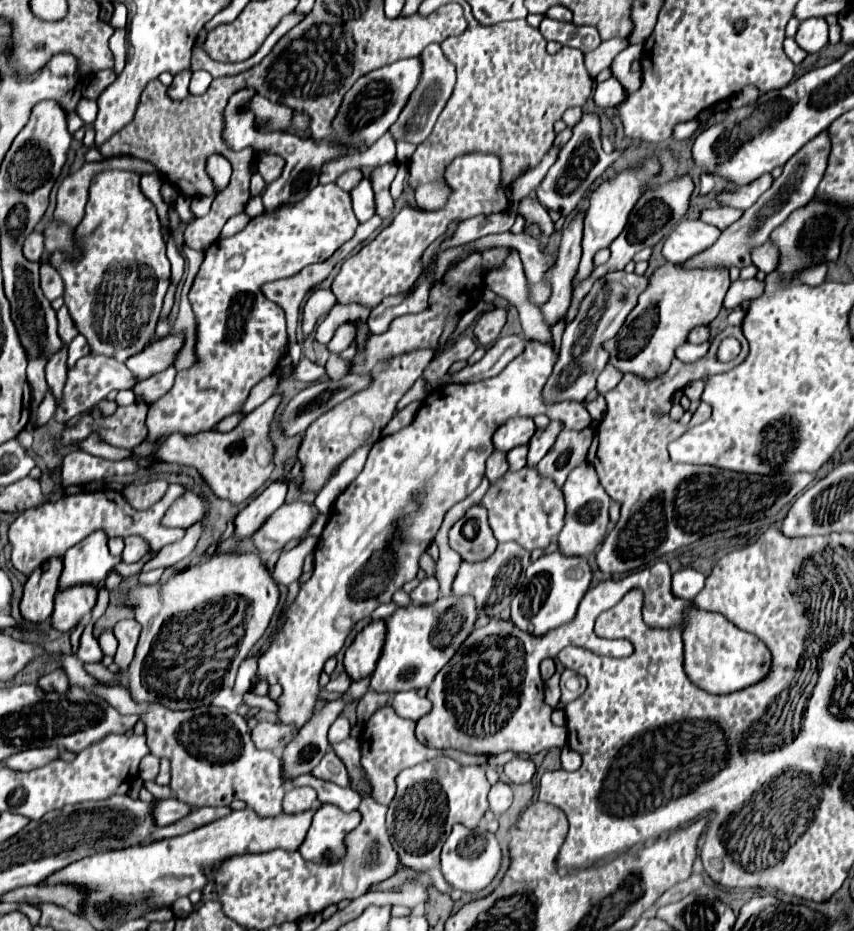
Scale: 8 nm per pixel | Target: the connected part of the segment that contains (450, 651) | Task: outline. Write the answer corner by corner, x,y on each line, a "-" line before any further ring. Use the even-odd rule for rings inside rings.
439,598
429,606
409,604
405,608
397,608
387,620
385,646
381,650
377,668
371,676
371,688
375,692
401,692
401,690
417,690
427,688
435,674
451,660
461,642
473,630
477,618
473,598

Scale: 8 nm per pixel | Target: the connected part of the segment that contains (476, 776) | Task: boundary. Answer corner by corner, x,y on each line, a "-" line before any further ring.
449,756
433,758
425,764
405,768
395,778
397,794
387,810
387,830
391,846
399,854
399,862
407,868
423,872
431,882
447,892
447,882
439,870
439,852
455,822
477,828
489,808
487,794
491,784
485,778
483,766
461,766

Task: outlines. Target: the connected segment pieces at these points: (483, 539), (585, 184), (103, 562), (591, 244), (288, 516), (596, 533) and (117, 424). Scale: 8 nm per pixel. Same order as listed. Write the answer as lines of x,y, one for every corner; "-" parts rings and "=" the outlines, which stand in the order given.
471,506
465,516
455,522
449,530
449,546
461,554
465,562
481,562
495,552
497,540
483,506
=
587,112
583,114
583,118
571,128
573,136
571,140
559,150
559,156
555,160
555,164
549,168
545,180
541,182
541,186
537,188
537,200
551,208
551,210
559,210
561,214
569,214
577,202
581,200
581,196
585,194
585,190
609,168
609,164
615,160
613,156
603,152
601,146
601,124
599,124
599,114
595,112
=
93,532
89,534
89,538
73,546
73,550
65,552
59,590
67,590
81,584
99,586
115,564
119,564
119,560
109,554
105,534
=
649,158
643,162
643,166
639,170
627,170
627,172
621,172
617,174
615,178
603,182
589,198
589,210
585,214
585,230
583,230
583,258
581,258
581,264
579,264
579,270
573,278
573,288
579,286
583,280
587,280
595,268
593,264
593,256
603,250
603,248
609,248
609,244
621,234
621,230
625,228
625,222
627,222
627,216
629,212
633,210
637,198
641,196
641,190
643,186
647,184
647,180
659,172
659,162
=
291,502
283,504
273,512
267,522
253,534
253,542
261,556
269,556
281,550
289,540
301,540
307,536
315,524
319,510
309,502
=
587,462
577,466
569,474
567,482
563,484
563,494
565,494
565,502
567,502
567,512
565,512
565,526
559,534
559,550
563,554
589,556
595,552
595,548
603,542
603,538
607,534
611,498
605,492
605,488
599,484
593,466
589,466
=
131,404
119,406
115,414
103,416
99,420
85,416
75,428
61,432
61,440
65,446
73,446
81,436
87,436
89,430
99,430
101,436
113,446
137,446
137,442
143,442
145,438
145,410
145,404

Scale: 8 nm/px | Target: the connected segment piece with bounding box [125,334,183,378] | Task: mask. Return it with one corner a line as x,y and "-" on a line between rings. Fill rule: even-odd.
169,334
163,340
155,340
141,354
131,356
125,364
135,374
135,378
149,378
149,376
165,370
165,366
173,364
173,358
179,352
181,344
183,344
181,336
171,336

